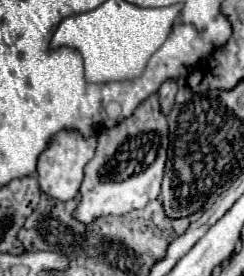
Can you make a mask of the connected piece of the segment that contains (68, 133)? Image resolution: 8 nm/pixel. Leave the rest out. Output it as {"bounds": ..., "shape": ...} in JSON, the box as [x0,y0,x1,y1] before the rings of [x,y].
{"bounds":[37,129,97,201],"shape":[[[65,129],[55,133],[49,139],[47,149],[39,155],[39,163],[37,163],[37,175],[39,175],[39,187],[43,189],[43,193],[47,193],[49,197],[55,197],[59,201],[71,201],[77,197],[79,187],[81,187],[81,179],[83,179],[83,169],[85,163],[89,163],[89,159],[93,159],[97,149],[97,137],[83,137],[79,131],[73,129]]]}

